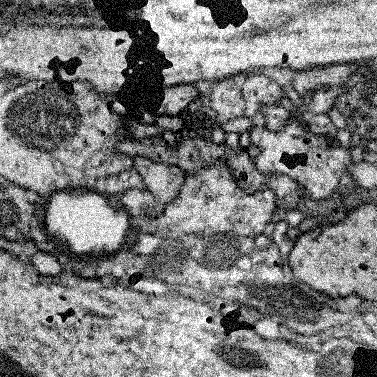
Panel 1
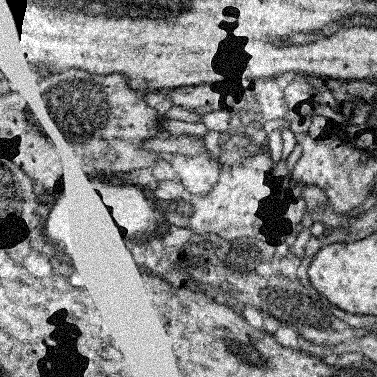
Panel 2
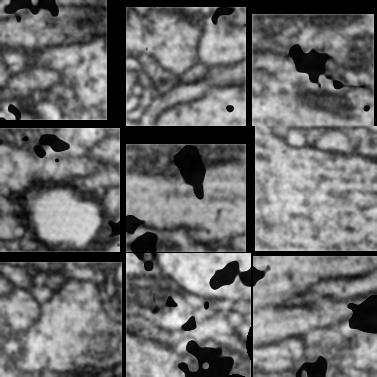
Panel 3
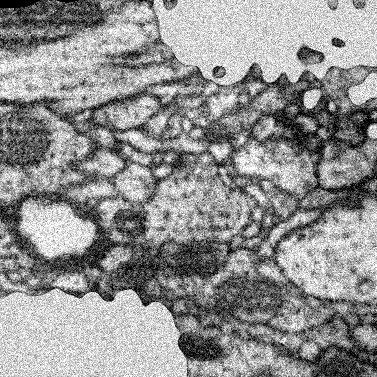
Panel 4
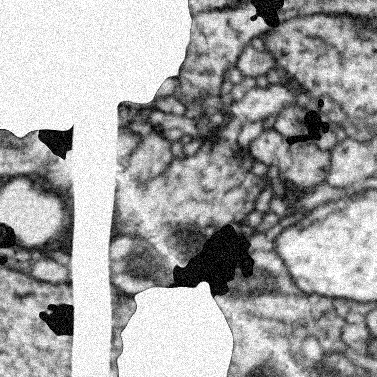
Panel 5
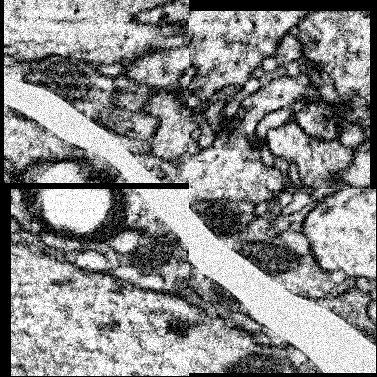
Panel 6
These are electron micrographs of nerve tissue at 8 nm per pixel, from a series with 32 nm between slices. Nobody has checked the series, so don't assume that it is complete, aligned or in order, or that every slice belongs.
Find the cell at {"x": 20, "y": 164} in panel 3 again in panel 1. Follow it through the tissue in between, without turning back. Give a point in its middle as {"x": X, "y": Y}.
{"x": 52, "y": 138}

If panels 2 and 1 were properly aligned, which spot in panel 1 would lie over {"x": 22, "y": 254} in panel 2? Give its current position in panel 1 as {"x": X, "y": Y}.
{"x": 27, "y": 254}

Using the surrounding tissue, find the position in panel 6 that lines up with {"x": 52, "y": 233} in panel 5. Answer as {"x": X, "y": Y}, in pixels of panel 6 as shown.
{"x": 99, "y": 222}

